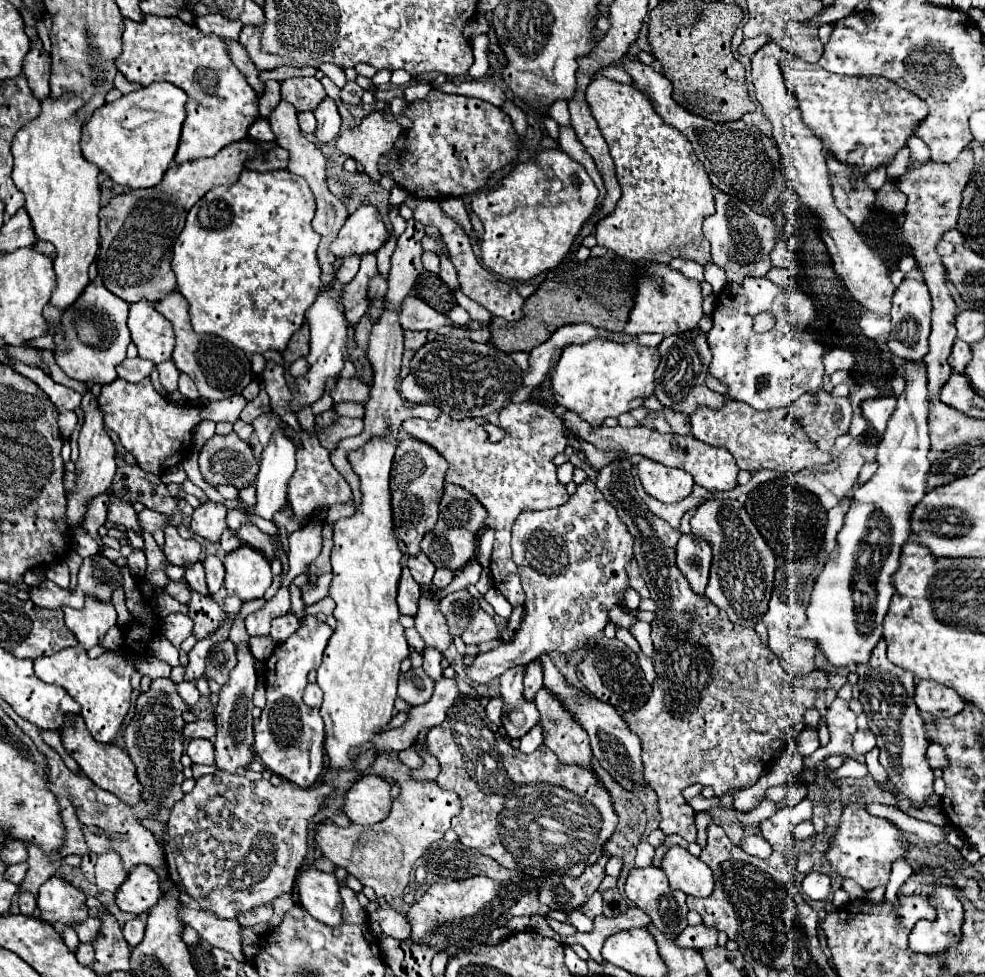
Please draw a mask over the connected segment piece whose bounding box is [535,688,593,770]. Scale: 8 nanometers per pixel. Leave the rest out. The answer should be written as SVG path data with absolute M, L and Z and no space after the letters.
M543 688L537 696L535 696L535 704L541 712L541 726L547 730L547 734L543 734L543 744L547 744L559 758L559 762L565 764L577 764L583 766L587 770L593 770L593 754L589 748L589 738L585 734L585 730L571 718L571 714L567 714L557 702L553 694L547 694L547 690Z

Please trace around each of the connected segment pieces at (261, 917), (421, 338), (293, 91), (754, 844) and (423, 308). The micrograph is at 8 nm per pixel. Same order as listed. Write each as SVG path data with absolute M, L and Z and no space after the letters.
M267 902L267 906L261 904L261 906L245 912L245 914L239 914L239 916L237 916L237 922L239 922L241 926L255 926L255 924L261 924L261 922L269 922L269 920L271 920L271 914L273 914L273 908L271 908L271 904Z
M405 332L405 348L419 350L427 342L427 332Z
M289 78L281 82L281 98L293 104L297 112L315 112L327 94L317 78Z
M743 836L739 842L739 848L747 854L759 856L759 858L769 858L771 856L771 846L765 838L761 836Z
M407 296L401 302L399 324L403 330L437 330L441 326L455 326L445 314L439 314L417 296Z

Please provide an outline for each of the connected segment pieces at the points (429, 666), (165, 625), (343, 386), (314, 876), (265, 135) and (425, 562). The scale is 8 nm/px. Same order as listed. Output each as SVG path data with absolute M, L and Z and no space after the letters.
M427 648L423 654L423 670L437 682L443 672L441 672L441 652L437 648Z
M169 614L161 620L161 632L173 646L178 648L180 653L180 665L188 665L188 654L180 648L181 642L193 634L193 620L187 614Z
M357 376L353 378L337 378L335 388L331 390L331 396L335 402L359 402L365 404L369 394L369 386L359 382Z
M303 866L295 876L295 890L301 906L319 922L335 926L341 920L339 884L335 874Z
M259 118L259 120L251 126L251 138L253 138L253 140L261 140L261 142L275 142L275 140L277 140L275 134L271 132L271 128L269 128L269 122L263 120L263 118Z
M421 552L415 554L415 556L411 556L411 558L407 560L407 568L411 570L413 578L415 578L423 588L427 588L427 586L431 584L431 578L433 578L433 574L435 574L435 566L431 564L431 560L429 560L427 556L423 556Z

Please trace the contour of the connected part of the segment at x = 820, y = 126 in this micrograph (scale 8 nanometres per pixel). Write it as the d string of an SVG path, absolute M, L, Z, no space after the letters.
M787 58L779 66L789 94L799 104L803 124L813 130L835 160L863 174L887 166L929 112L921 98L883 76L831 74L819 64L807 64L799 58Z

